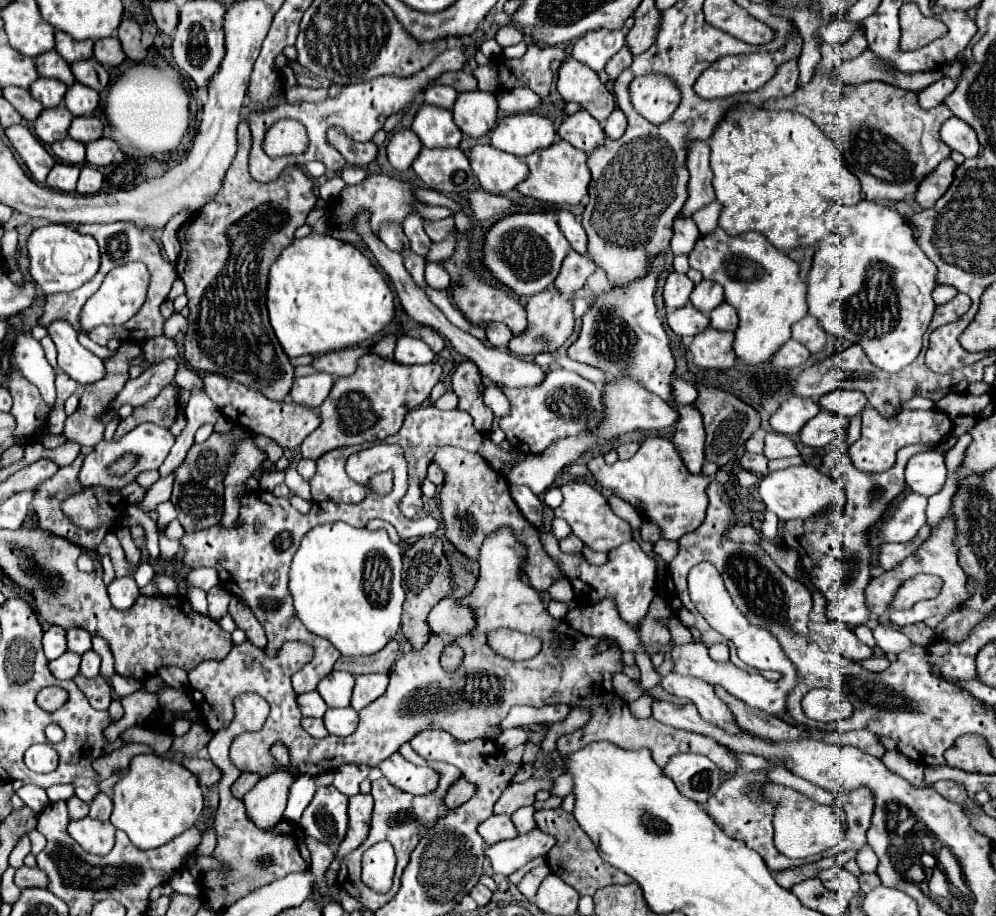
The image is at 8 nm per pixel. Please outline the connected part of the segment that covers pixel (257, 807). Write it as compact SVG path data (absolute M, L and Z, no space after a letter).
M276 771L266 779L258 781L246 795L246 815L254 825L262 825L262 829L270 829L274 821L282 821L282 813L288 803L288 793L294 777L286 771Z

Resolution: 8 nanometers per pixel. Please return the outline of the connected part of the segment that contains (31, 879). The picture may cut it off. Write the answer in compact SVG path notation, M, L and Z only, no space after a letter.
M20 867L20 869L16 869L14 883L16 883L20 889L26 889L26 887L46 887L46 885L48 885L48 877L46 877L38 867L36 867L36 869Z

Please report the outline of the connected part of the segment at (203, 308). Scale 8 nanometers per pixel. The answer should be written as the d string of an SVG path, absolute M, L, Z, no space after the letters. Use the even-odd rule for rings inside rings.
M238 129L238 153L230 169L226 171L222 191L200 211L196 211L186 225L180 229L180 251L176 261L176 273L186 285L188 295L188 333L186 333L186 353L184 359L196 371L208 371L226 375L250 389L264 393L270 399L284 399L294 381L294 365L286 357L282 345L278 343L266 311L266 281L268 269L280 255L280 251L294 241L294 231L306 223L308 213L316 203L314 183L298 167L286 167L286 171L268 185L254 181L248 175L248 151L250 151L250 129Z

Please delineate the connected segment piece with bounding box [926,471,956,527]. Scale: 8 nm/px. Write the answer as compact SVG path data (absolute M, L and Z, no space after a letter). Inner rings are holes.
M950 471L950 477L948 477L946 485L942 487L942 491L938 491L936 495L932 495L932 497L928 499L926 517L928 517L928 525L930 525L930 527L934 527L934 525L942 519L942 515L948 513L950 499L952 499L954 493L956 493L956 487L954 487L954 485L956 485L956 479L954 479L954 473Z

